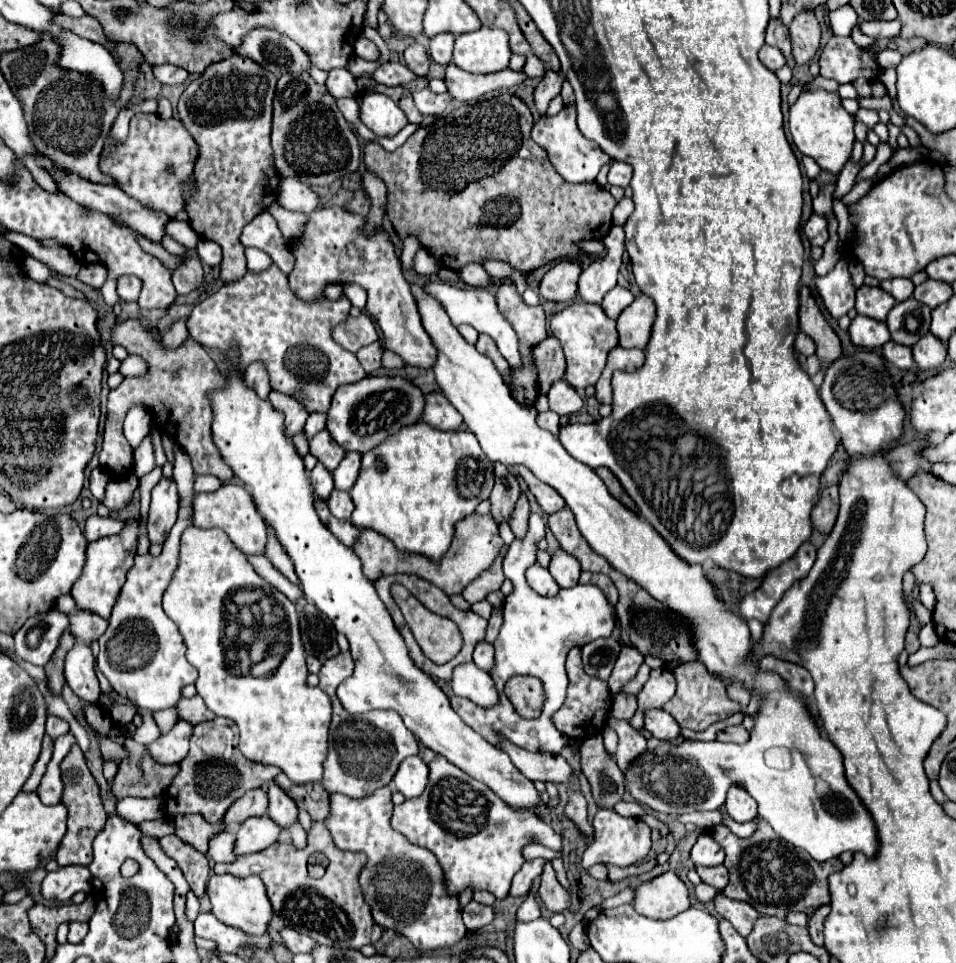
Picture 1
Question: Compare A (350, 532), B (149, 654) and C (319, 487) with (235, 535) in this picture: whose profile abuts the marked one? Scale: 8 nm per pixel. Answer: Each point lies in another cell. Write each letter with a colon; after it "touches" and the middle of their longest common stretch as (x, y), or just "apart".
A: apart
B: touches (192, 509)
C: apart

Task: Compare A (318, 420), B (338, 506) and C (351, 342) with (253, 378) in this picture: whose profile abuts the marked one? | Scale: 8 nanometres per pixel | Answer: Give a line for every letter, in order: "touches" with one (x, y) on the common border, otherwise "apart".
A: apart
B: apart
C: apart

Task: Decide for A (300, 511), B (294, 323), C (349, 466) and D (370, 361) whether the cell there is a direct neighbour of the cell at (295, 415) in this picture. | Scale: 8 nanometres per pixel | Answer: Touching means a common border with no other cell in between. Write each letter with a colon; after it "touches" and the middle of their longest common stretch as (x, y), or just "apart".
A: touches (283, 419)
B: touches (294, 398)
C: apart
D: apart

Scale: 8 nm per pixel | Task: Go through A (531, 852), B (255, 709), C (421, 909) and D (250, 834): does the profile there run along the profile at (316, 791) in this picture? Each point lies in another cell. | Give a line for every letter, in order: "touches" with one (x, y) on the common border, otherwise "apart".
A: apart
B: touches (300, 783)
C: touches (328, 809)
D: apart

